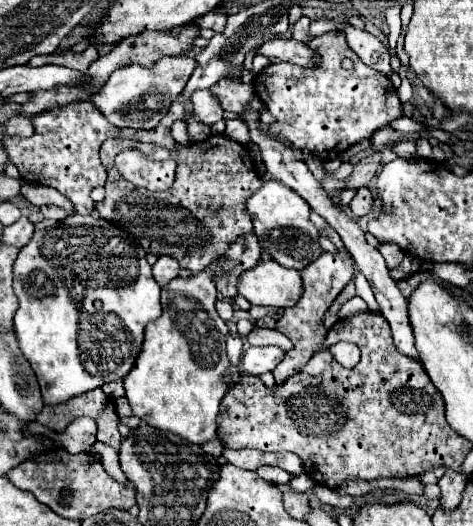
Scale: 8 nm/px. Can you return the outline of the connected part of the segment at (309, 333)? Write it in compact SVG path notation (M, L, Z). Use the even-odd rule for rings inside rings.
M339 249L337 253L323 253L317 261L313 261L309 267L305 267L301 271L301 277L305 283L303 297L299 299L299 303L295 307L285 309L283 317L277 321L277 331L287 335L293 343L293 349L285 353L283 363L279 363L279 367L273 371L277 383L283 383L285 379L299 373L301 367L313 357L313 353L323 347L323 339L327 335L327 329L323 327L321 319L323 319L325 311L331 307L331 303L335 301L335 297L353 279L353 275L355 275L355 261L351 259L349 251L345 251L345 249Z

